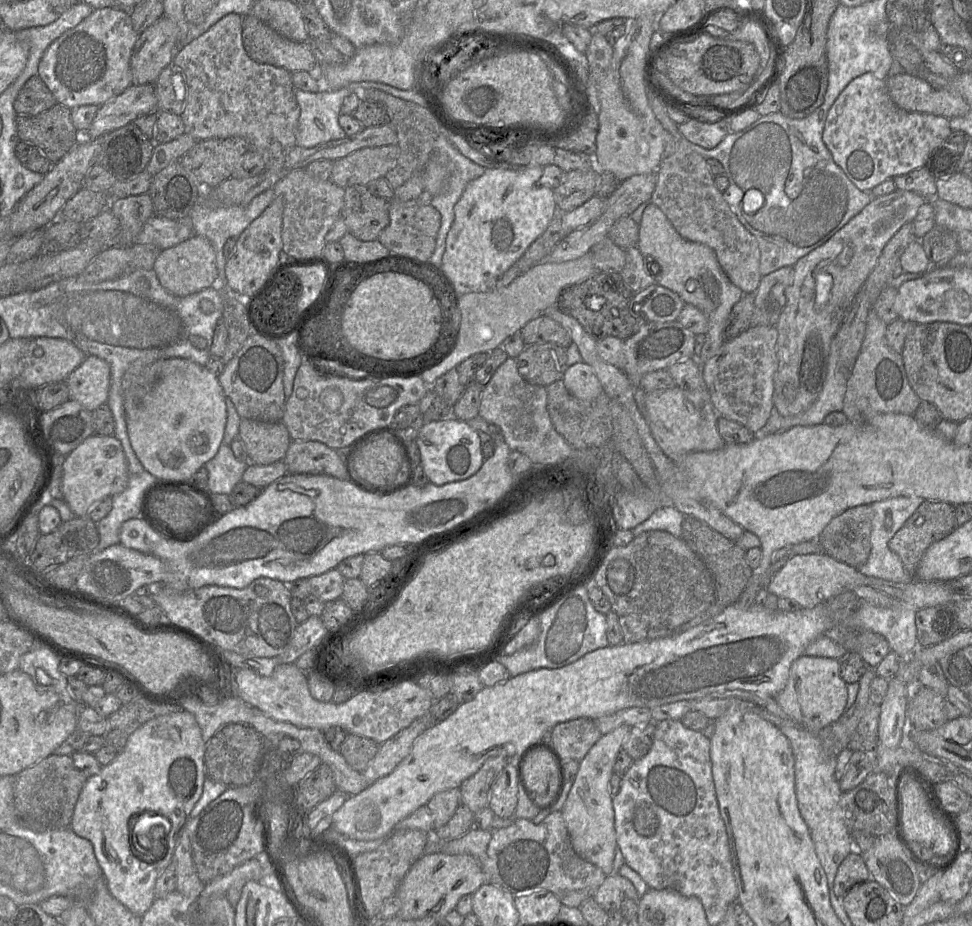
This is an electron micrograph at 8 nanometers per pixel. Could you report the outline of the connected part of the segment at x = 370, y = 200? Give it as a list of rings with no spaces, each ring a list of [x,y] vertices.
[[[354,185],[345,188],[341,215],[350,234],[362,241],[378,240],[382,230],[389,224],[390,201],[373,195],[367,186]]]

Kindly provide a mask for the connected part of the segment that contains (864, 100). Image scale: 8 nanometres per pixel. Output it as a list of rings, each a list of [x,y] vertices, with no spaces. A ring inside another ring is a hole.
[[[864,73],[851,80],[833,103],[822,139],[849,180],[870,192],[885,180],[925,167],[931,151],[951,132],[949,119],[899,108],[888,93],[886,79]]]

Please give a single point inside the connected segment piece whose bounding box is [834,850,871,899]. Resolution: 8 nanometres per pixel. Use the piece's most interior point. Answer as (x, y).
(852, 870)

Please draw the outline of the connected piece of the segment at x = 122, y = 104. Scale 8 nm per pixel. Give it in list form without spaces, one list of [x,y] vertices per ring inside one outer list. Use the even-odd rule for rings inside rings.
[[[153,84],[131,85],[99,106],[95,118],[82,138],[99,139],[133,123],[140,116],[157,112],[158,101]]]

